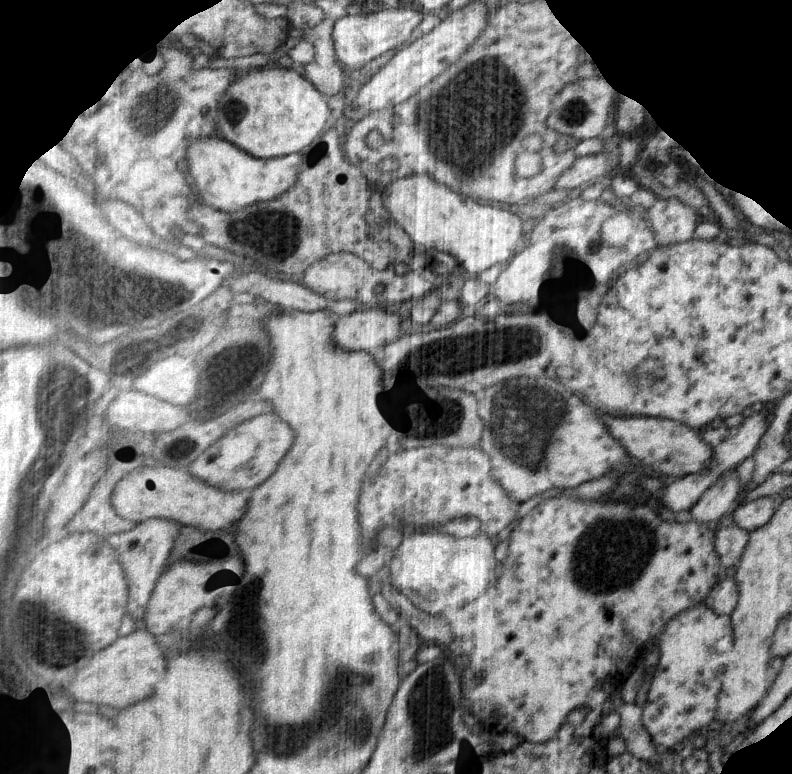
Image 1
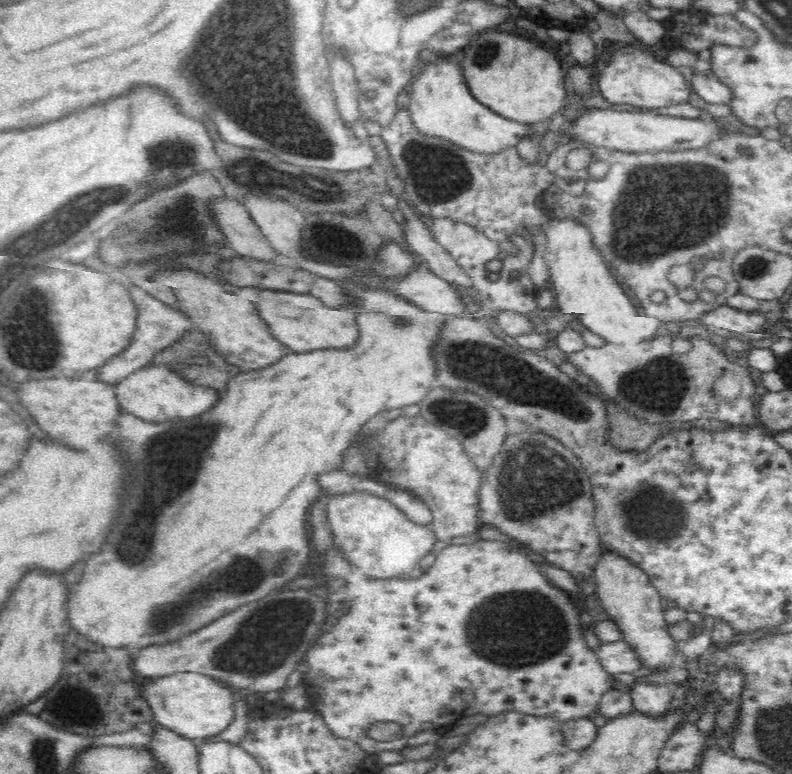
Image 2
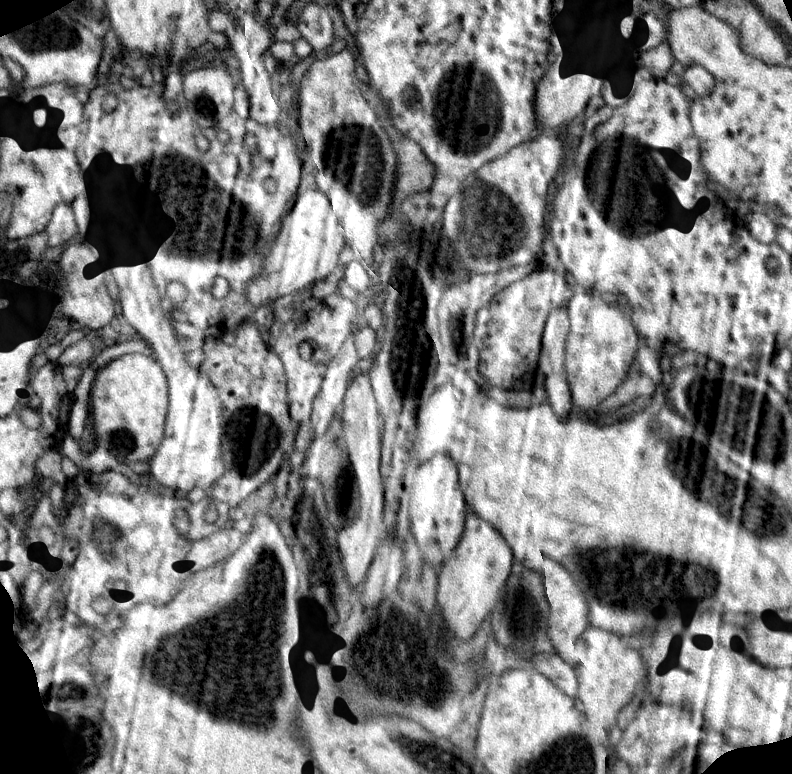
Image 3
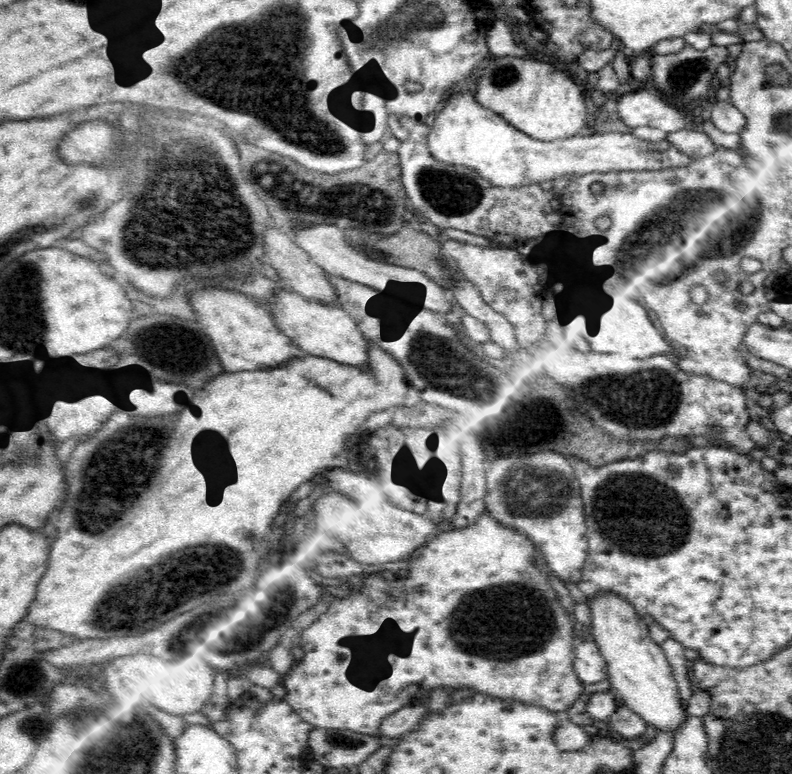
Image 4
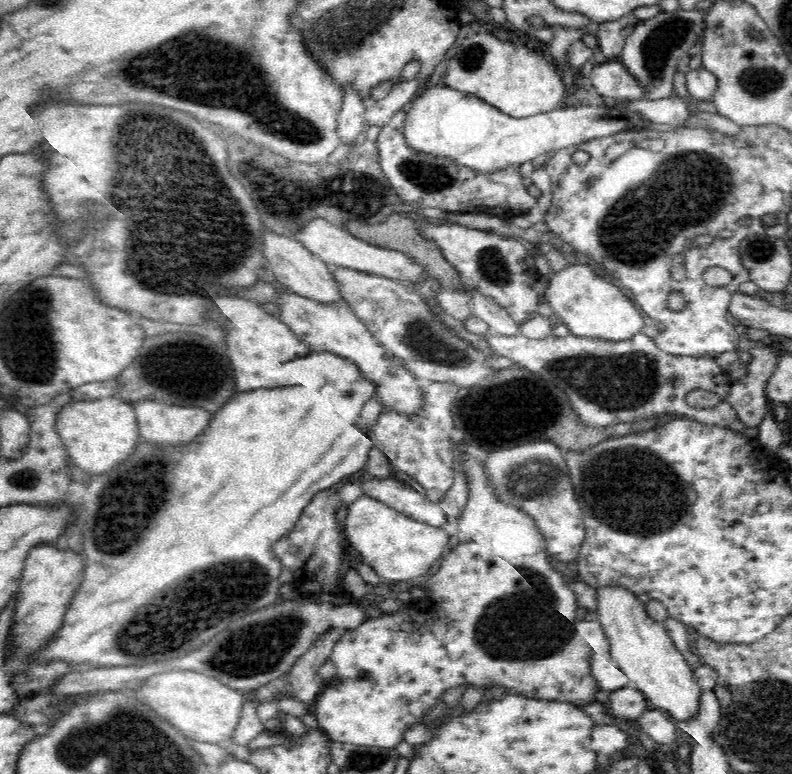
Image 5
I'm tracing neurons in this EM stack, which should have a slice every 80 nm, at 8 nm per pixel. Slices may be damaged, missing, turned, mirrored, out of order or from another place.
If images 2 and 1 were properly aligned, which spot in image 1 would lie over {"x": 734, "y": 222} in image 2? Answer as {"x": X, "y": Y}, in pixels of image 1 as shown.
{"x": 533, "y": 85}

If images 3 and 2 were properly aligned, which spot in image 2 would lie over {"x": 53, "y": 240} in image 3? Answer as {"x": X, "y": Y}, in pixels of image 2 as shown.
{"x": 694, "y": 74}

